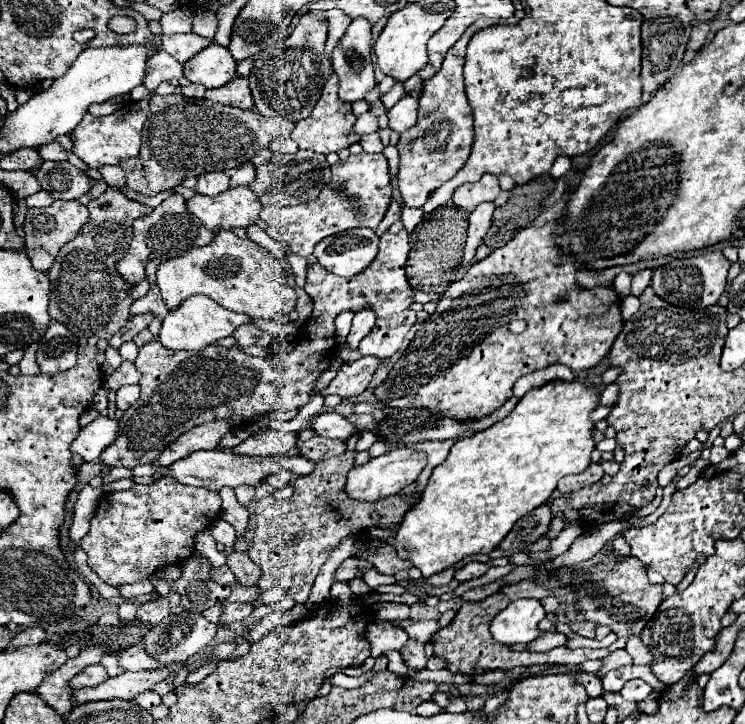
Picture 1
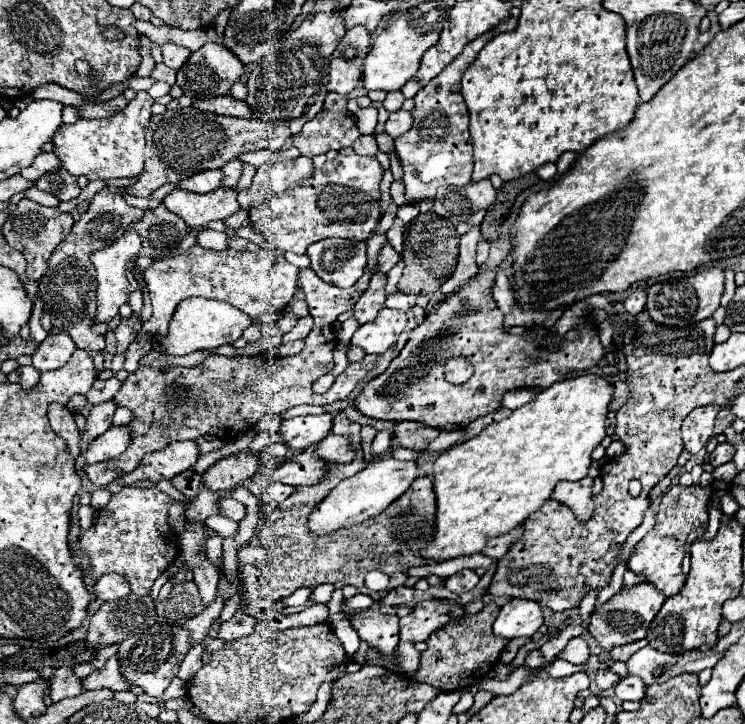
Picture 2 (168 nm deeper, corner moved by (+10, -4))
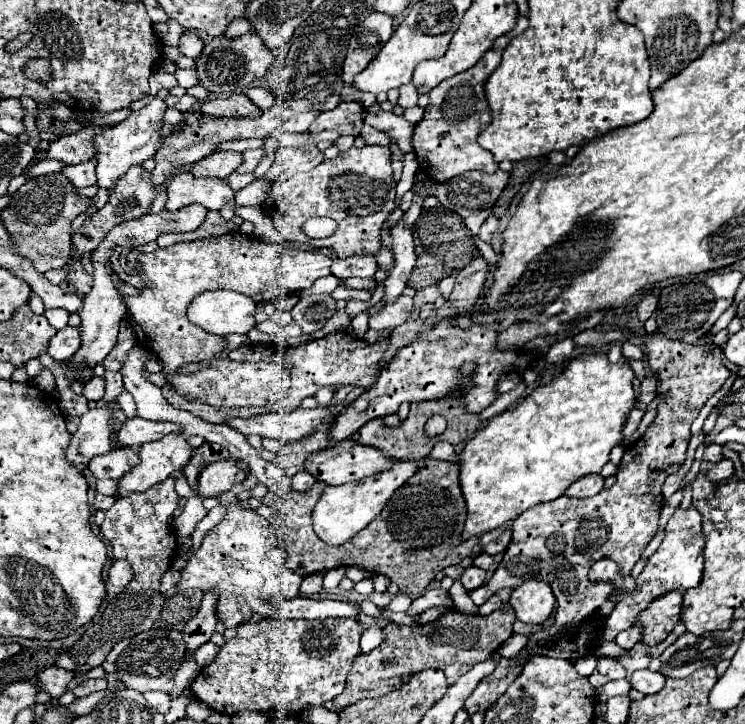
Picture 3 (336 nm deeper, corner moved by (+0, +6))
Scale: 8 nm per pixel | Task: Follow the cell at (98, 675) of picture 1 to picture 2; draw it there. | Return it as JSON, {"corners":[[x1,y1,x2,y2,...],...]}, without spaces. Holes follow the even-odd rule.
{"corners":[[56,668,52,680,50,680,50,698,52,702,60,702,64,698,70,698,70,696,78,696,82,694,84,688,82,688,82,680,74,674,72,668]]}

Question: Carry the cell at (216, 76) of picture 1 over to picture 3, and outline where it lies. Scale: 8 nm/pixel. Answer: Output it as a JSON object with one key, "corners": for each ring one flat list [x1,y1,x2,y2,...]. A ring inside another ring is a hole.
{"corners":[[254,32,240,38,218,36,204,46,202,54,196,58,196,72,200,74,200,84,214,94,236,94,246,92,254,80,262,78,274,62,274,54],[242,88,242,90,238,90]]}

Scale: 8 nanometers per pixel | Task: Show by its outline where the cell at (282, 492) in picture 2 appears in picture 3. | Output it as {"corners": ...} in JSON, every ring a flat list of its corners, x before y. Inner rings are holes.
{"corners":[[298,472,296,476,292,476,292,488,296,492,306,492,316,484,316,478,312,478,310,472]]}

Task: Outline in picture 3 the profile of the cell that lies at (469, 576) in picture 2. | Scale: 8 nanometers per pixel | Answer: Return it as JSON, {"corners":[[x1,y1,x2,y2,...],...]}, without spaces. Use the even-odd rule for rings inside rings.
{"corners":[[470,566,464,574,462,574,462,586,470,592,470,590,476,590,480,586,486,584,486,570,482,568,476,568,476,566]]}

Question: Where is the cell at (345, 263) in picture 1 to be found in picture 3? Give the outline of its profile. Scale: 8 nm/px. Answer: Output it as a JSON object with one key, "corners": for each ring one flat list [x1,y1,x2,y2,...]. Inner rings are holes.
{"corners":[[352,256,352,258,346,258,346,260,340,260,336,258,332,262,332,274,340,280,346,280,346,278,372,278,374,272,378,270,376,266,376,260,374,256]]}

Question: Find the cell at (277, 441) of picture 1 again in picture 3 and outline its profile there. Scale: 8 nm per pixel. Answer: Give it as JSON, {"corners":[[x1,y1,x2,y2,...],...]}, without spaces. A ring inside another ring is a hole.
{"corners":[[236,460,208,464,198,476,198,496,218,496,222,492,232,490,234,484,242,484,246,480,246,472,236,466]]}

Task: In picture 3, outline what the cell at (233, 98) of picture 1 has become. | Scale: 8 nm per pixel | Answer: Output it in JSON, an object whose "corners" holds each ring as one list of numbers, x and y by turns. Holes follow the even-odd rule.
{"corners":[[234,94,224,100,204,102,200,112,204,116,216,116,216,118,256,118,262,114,260,108,252,104,252,100,244,94]]}

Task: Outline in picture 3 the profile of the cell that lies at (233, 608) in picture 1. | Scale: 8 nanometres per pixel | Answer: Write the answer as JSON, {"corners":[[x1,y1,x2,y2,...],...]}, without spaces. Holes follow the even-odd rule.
{"corners":[[286,572,284,576,282,576,282,594,286,596,286,598,294,598,294,596,298,596,300,592,298,592,298,588,300,588,300,584,302,584,302,576,298,576,296,572]]}

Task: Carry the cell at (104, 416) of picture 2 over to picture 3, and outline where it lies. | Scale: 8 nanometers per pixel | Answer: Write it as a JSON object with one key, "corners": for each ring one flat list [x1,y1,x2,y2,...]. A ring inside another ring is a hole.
{"corners":[[108,408,88,410,80,420,80,428,72,434,66,458,78,470,84,470,88,462,112,450,110,446,110,424,112,412]]}

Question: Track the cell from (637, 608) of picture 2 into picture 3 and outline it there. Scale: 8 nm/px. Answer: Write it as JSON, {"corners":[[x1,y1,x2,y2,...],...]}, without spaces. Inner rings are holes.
{"corners":[[670,592,654,600,648,610,644,610,638,618,638,624,644,628,644,644,656,646,674,630,674,626,680,622,680,606,682,606,682,594]]}

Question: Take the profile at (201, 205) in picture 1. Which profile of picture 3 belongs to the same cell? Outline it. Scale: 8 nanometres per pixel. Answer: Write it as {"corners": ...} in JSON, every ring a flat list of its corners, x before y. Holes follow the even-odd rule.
{"corners":[[178,172,166,184,168,200,164,210,174,212,190,204,202,204,208,210,220,210,228,200,234,198,234,190,216,178,196,178,190,172]]}

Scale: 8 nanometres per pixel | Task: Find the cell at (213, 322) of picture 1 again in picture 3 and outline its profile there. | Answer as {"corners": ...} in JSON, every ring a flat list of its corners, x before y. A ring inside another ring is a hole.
{"corners":[[210,290,210,292,198,294,190,302,190,306,188,306,188,320,194,322,196,326,200,326,202,330,206,330,210,334,218,334,218,336,228,336,232,332,248,334,248,330,252,330,256,326,254,310,256,310,256,302,252,298,240,294,240,292]]}

